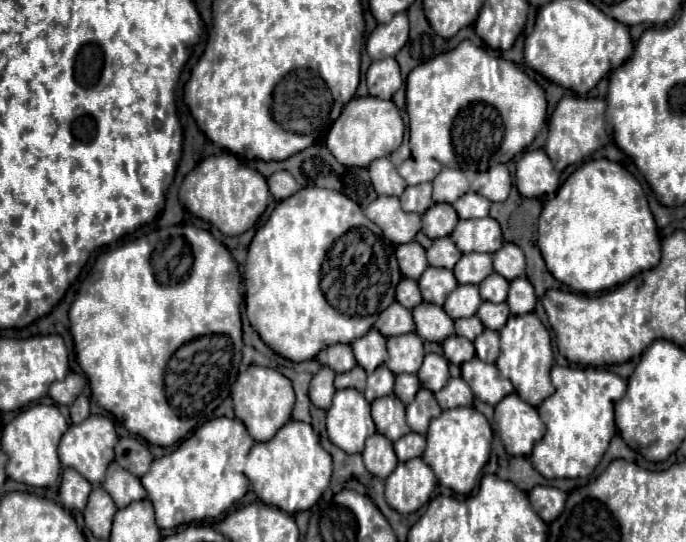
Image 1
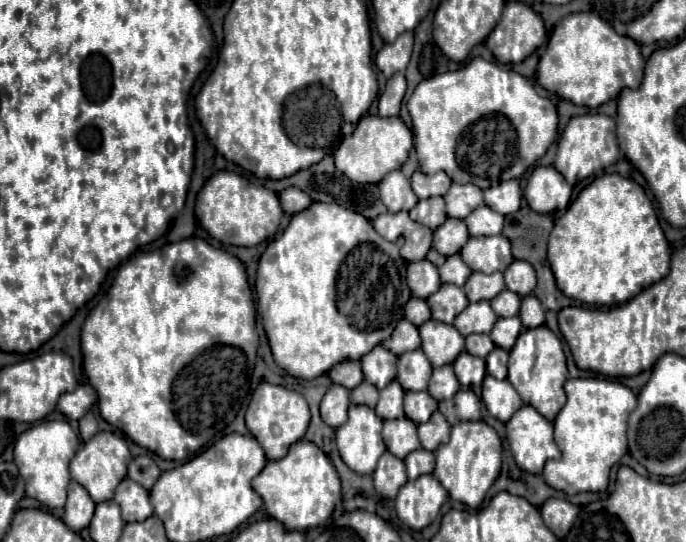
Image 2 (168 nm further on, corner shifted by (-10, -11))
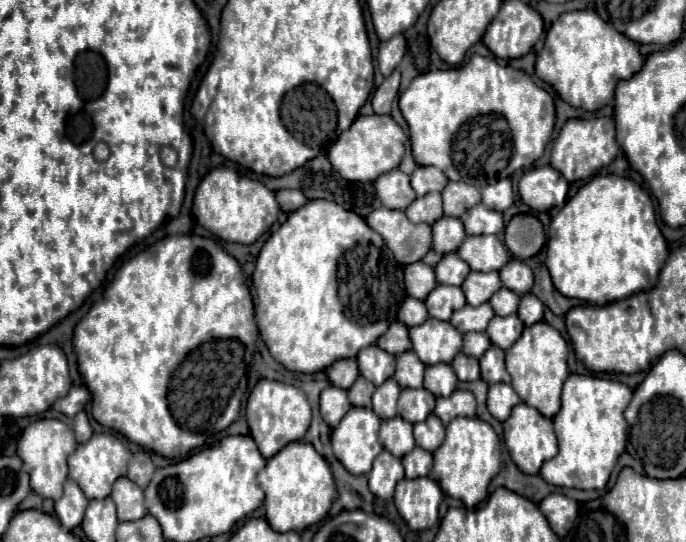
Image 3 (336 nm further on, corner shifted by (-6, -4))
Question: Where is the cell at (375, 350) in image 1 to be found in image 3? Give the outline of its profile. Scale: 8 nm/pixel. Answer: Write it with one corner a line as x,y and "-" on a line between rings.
377,344
363,348
357,356
357,364
361,376
371,380
375,386
383,384
383,380
391,378
395,372
395,356
383,352

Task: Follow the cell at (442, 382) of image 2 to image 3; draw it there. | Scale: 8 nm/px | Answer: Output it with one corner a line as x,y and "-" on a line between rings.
433,364
427,366
425,376
425,388
429,392
435,392
435,396
449,396
457,388
457,376
451,372
449,364

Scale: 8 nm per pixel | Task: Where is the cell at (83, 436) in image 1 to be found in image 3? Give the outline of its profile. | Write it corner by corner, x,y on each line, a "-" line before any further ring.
93,434
91,440
79,444
77,450
69,456
69,478
73,478
85,492
89,500
107,498
111,494
111,486
119,476
127,474
127,466
131,460
129,448
115,434

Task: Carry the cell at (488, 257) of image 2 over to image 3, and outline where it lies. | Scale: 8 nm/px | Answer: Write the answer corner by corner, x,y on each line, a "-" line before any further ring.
467,236
457,254
471,266
471,270
479,272
499,270
511,258
509,250
497,236

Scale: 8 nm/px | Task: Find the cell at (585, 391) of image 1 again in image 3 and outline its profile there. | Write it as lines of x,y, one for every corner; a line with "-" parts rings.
569,374
563,384
561,410
553,418
555,434
559,440
559,452
555,458
541,466
541,476
547,484
581,488
581,490
601,490
605,488
611,470
625,452
627,442
627,422
623,412
631,402
631,388
621,382
605,380
597,376

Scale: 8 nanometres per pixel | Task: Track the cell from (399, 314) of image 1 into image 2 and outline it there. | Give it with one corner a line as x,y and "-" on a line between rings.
401,319
393,331
393,335
381,343
383,347
387,347
387,351
391,351
393,355
403,355
403,351
413,351
415,347
419,347
419,331
413,323
409,323
407,319

